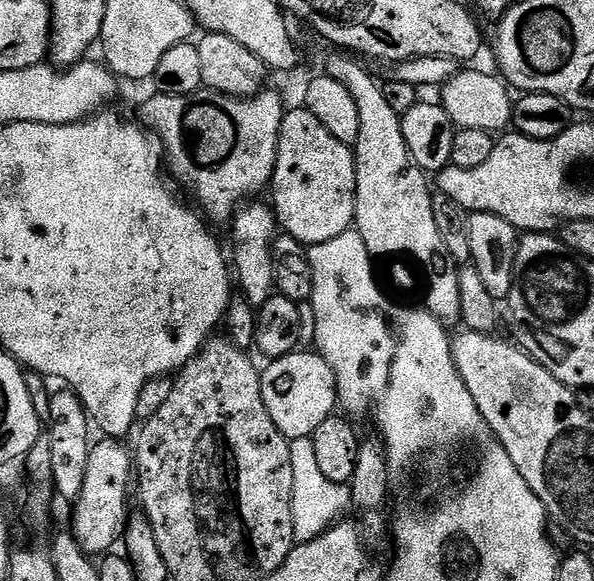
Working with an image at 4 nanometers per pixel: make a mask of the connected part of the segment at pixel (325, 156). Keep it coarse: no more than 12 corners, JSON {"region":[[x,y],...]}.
{"region":[[304,106],[281,123],[271,207],[300,244],[354,227],[357,162]]}

